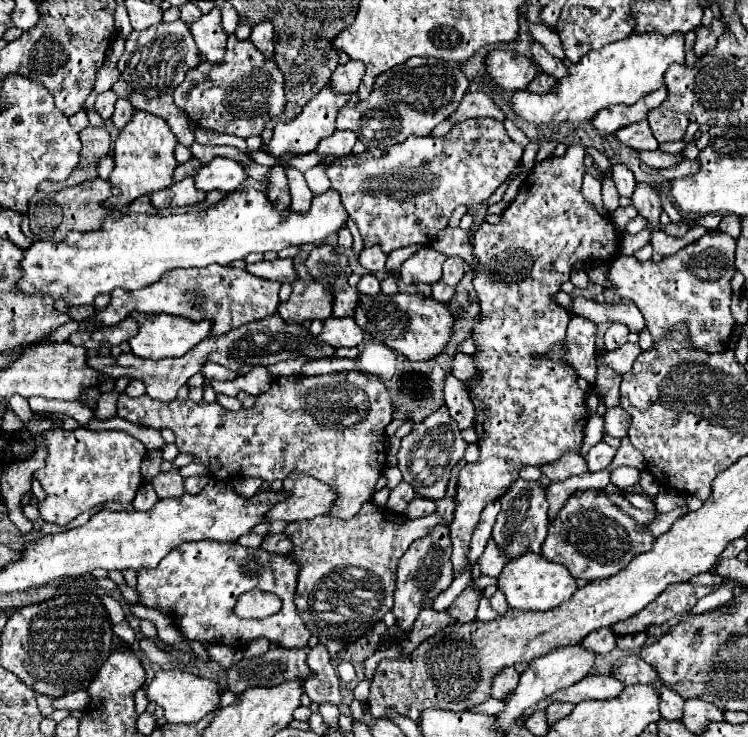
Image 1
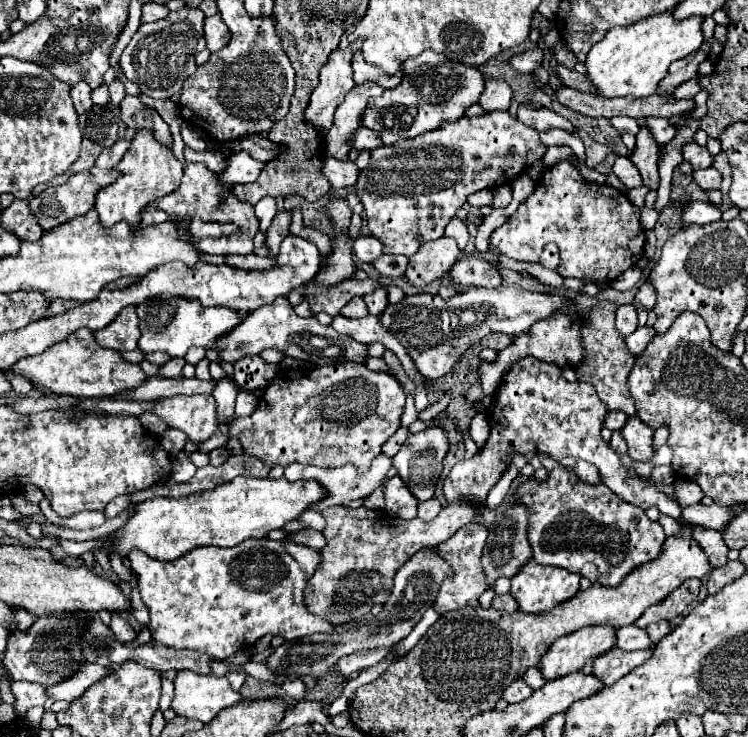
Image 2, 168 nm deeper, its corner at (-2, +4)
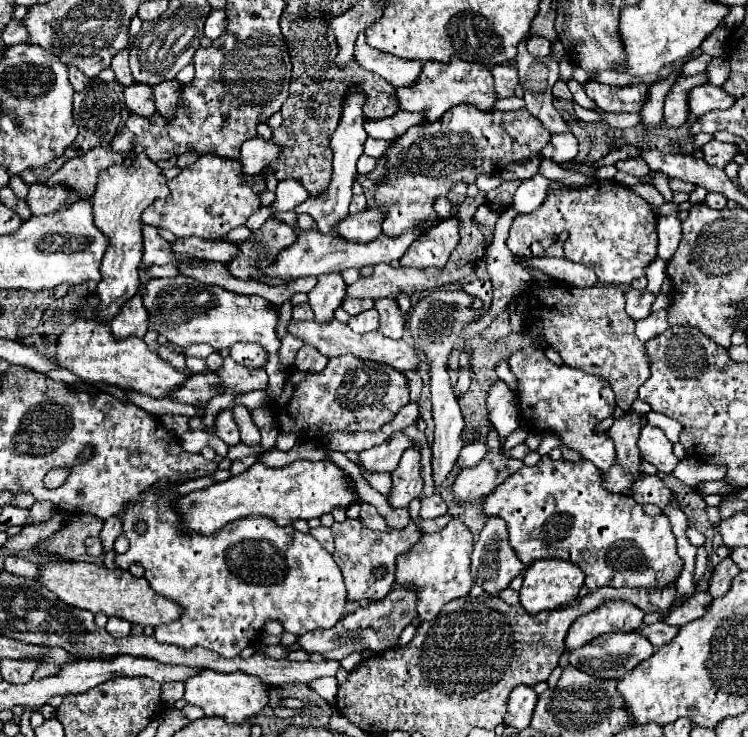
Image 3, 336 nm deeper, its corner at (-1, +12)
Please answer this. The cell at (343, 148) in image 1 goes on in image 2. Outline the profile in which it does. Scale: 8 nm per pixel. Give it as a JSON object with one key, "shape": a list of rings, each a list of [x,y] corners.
{"shape":[[[358,128],[358,130],[352,134],[352,138],[348,140],[348,146],[354,148],[354,150],[364,150],[364,148],[374,150],[374,148],[382,146],[382,140],[378,138],[376,132],[372,132],[372,130],[368,130],[368,128]]]}

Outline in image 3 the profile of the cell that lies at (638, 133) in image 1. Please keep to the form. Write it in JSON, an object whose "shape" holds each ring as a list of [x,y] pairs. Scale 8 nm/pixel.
{"shape":[[[701,72],[701,74],[695,74],[695,76],[683,76],[679,74],[677,76],[679,82],[675,82],[665,98],[665,124],[667,126],[683,126],[689,118],[689,104],[687,104],[687,98],[689,98],[689,92],[693,90],[693,86],[701,86],[701,84],[707,84],[709,82],[709,76],[707,72]]]}

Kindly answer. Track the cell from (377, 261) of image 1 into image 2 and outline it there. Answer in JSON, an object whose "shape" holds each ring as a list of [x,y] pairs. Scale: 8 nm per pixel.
{"shape":[[[360,236],[354,240],[354,252],[360,262],[374,262],[382,256],[382,244],[372,236]]]}

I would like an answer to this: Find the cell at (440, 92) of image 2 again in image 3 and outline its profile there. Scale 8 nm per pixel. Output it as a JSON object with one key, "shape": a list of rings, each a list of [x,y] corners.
{"shape":[[[451,60],[449,64],[443,62],[427,62],[423,66],[423,72],[417,80],[417,84],[409,88],[397,88],[397,98],[401,110],[407,112],[425,112],[429,116],[427,122],[441,120],[441,116],[457,106],[457,104],[473,104],[479,110],[493,110],[495,100],[499,98],[493,86],[493,76],[483,64],[473,64],[473,62],[463,62],[463,60]]]}

